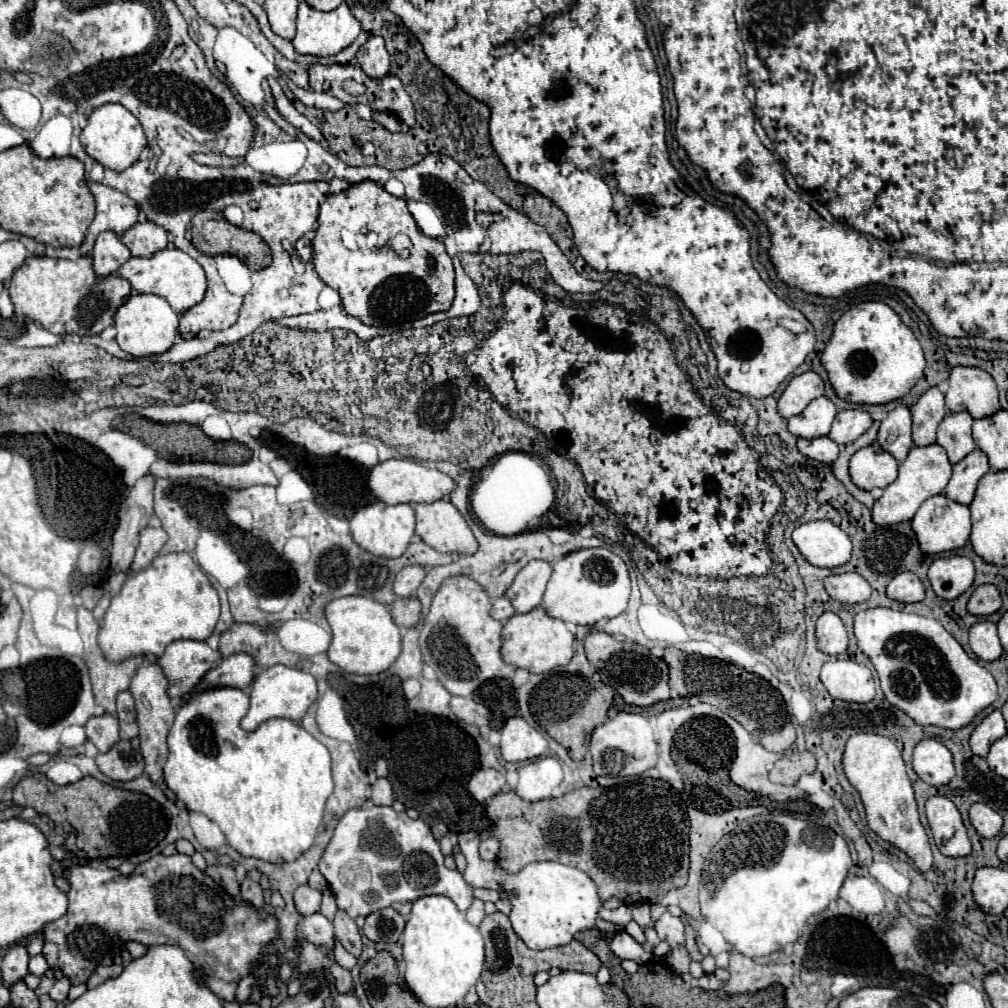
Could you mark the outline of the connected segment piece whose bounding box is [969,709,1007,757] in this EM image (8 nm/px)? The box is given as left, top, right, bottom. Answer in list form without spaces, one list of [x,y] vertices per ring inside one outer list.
[[[993,711],[989,713],[971,733],[971,749],[975,755],[979,757],[987,757],[989,753],[989,747],[991,743],[995,743],[997,739],[1001,739],[1003,735],[1007,735],[1007,729],[1005,729],[1005,719],[1001,715],[1001,711]]]

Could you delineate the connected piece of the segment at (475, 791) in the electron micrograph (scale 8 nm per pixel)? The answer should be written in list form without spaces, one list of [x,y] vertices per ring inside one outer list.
[[[479,769],[469,781],[469,793],[479,801],[487,801],[497,795],[505,785],[505,775],[497,769]]]

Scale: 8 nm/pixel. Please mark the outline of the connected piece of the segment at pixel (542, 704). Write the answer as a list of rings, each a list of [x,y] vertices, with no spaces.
[[[557,671],[557,673],[545,675],[545,679],[531,691],[529,709],[533,713],[535,723],[541,729],[545,729],[557,743],[561,743],[567,749],[567,753],[569,753],[569,757],[573,761],[581,761],[585,757],[587,749],[589,749],[587,745],[589,745],[589,739],[591,739],[593,729],[597,725],[601,725],[605,721],[605,717],[607,717],[607,711],[609,711],[609,707],[613,703],[613,693],[615,691],[609,685],[601,683],[599,677],[595,681],[595,677],[583,677],[583,675],[571,675],[571,673],[565,673],[565,671]]]

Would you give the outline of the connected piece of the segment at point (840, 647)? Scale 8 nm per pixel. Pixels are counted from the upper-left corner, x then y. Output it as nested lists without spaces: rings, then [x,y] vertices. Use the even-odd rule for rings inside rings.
[[[825,611],[817,619],[815,637],[817,637],[817,649],[827,655],[841,655],[847,649],[847,629],[839,619],[839,615],[831,611]]]

